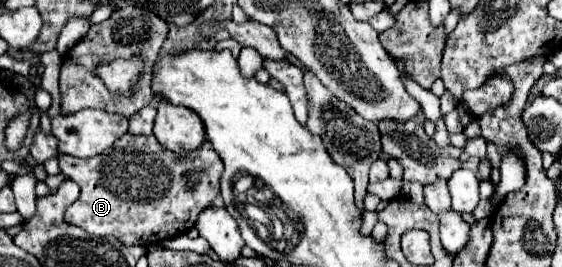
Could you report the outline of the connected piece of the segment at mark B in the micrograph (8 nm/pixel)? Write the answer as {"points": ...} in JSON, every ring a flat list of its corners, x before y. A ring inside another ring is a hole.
{"points":[[154,135,120,137,98,157,78,159,58,155,60,171,80,185,80,197,66,209,66,223,78,225,92,235,112,235,124,245,152,245,188,233,198,215,220,193,222,159,208,141,194,153,178,157,164,149]]}

